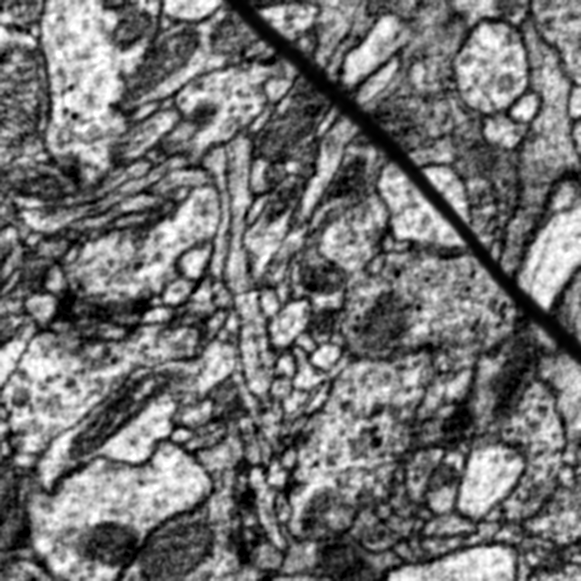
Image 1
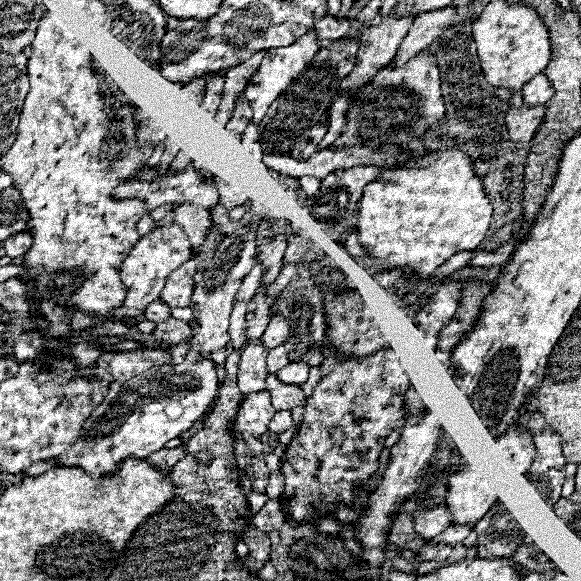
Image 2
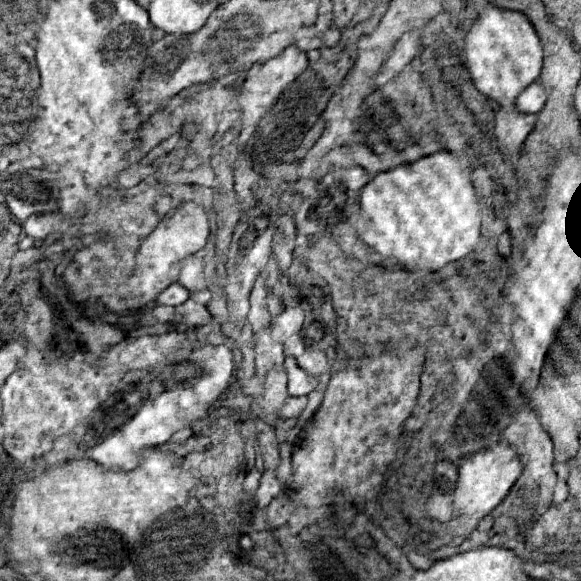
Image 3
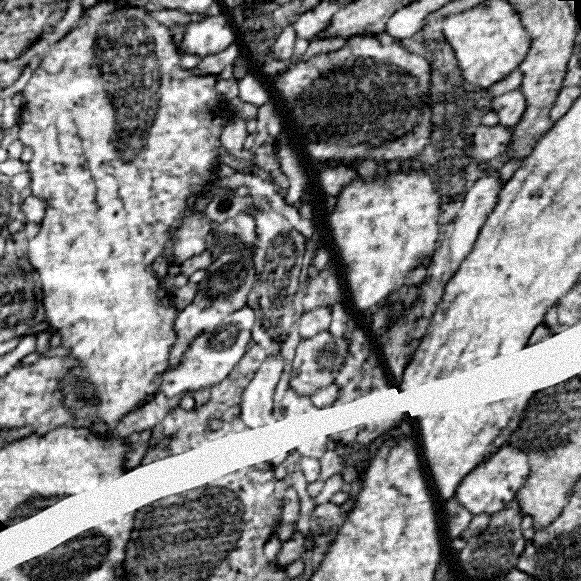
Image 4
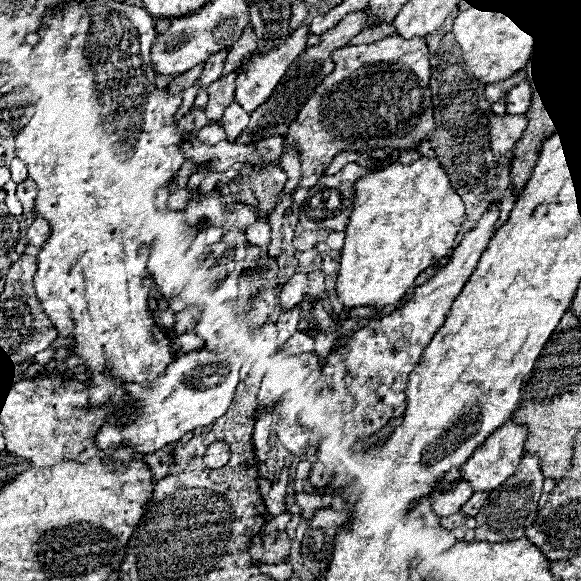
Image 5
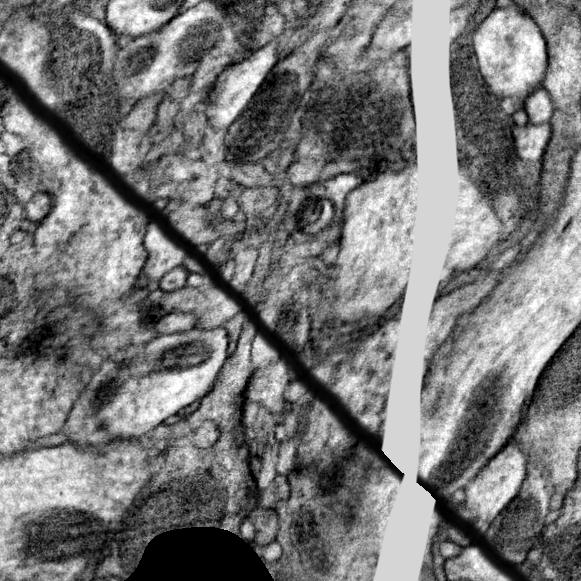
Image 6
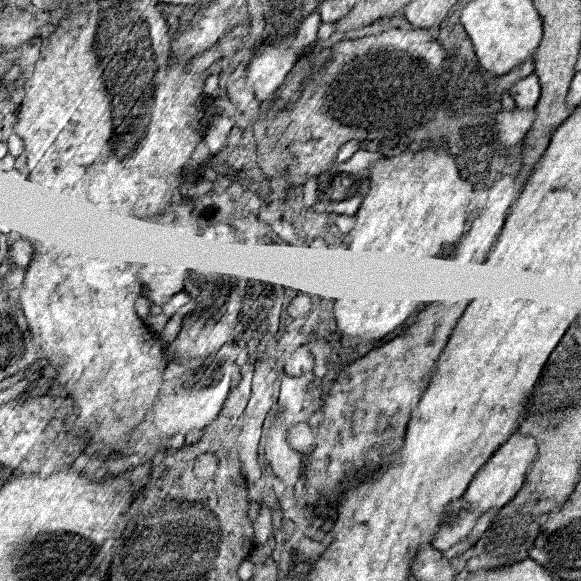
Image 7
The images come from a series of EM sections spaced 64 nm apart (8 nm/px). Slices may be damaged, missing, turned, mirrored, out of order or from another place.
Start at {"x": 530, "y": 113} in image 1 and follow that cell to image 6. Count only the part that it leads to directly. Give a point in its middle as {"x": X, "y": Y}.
{"x": 539, "y": 106}

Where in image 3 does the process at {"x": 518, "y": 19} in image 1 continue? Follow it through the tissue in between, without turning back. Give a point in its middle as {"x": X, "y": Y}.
{"x": 517, "y": 3}

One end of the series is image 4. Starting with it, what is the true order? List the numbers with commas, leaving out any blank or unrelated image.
4, 7, 5, 6, 2, 3, 1

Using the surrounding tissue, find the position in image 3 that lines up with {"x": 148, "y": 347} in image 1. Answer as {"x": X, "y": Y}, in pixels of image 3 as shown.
{"x": 145, "y": 351}

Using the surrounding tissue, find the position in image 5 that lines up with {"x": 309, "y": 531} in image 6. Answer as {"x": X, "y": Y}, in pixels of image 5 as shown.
{"x": 322, "y": 552}

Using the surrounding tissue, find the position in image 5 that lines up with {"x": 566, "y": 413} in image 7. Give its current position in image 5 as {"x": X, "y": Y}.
{"x": 561, "y": 400}

